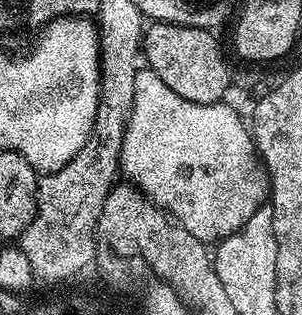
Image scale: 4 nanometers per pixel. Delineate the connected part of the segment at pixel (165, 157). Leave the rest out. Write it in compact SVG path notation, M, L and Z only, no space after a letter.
M140 69L135 72L131 116L119 154L122 178L132 187L138 187L176 223L193 233L193 237L208 245L241 230L249 217L259 210L269 191L268 180L257 166L255 141L244 116L242 119L225 104L223 101L209 105L185 101L185 97L177 97L177 93L157 77L157 73Z

